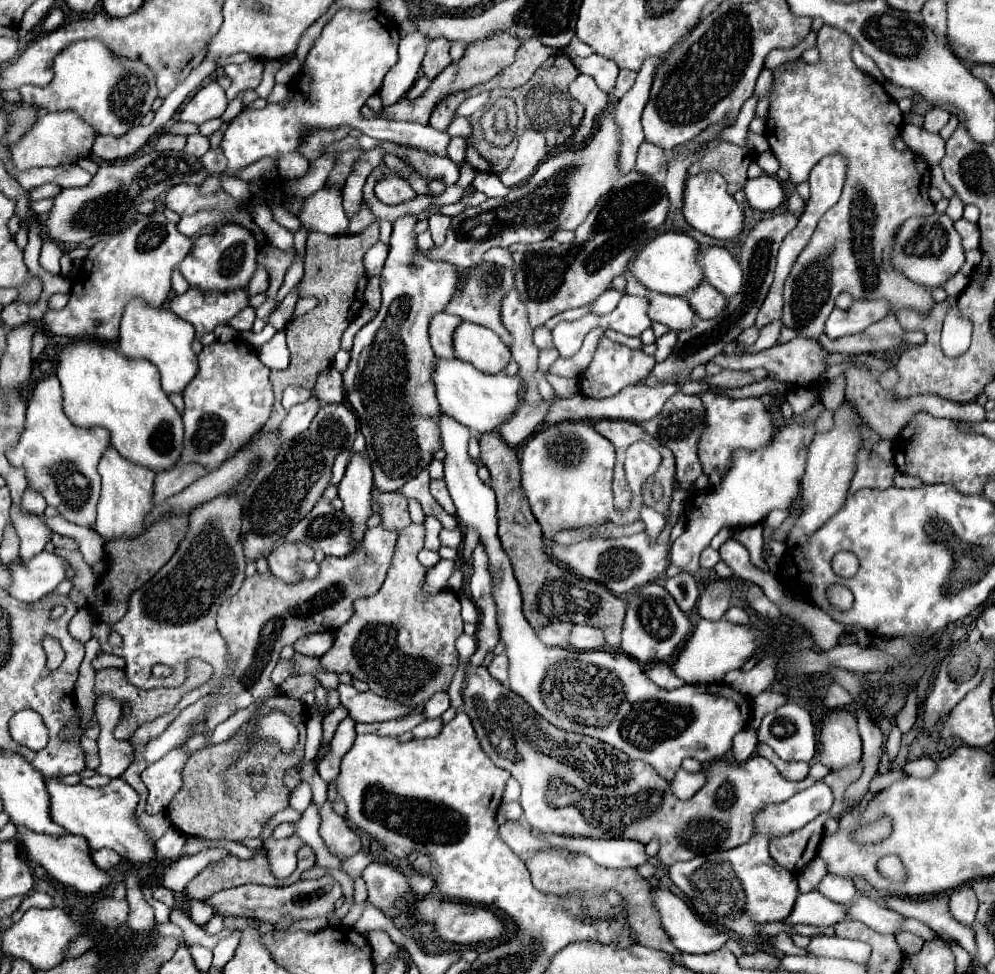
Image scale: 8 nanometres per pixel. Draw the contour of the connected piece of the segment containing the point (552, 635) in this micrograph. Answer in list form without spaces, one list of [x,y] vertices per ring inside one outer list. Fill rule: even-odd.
[[[550,622],[548,626],[538,628],[536,636],[546,646],[566,646],[570,628],[572,628],[572,624],[566,624],[566,622]]]

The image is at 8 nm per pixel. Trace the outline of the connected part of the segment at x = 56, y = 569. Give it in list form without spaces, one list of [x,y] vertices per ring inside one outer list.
[[[46,550],[26,562],[14,562],[8,566],[8,594],[22,602],[38,602],[64,580],[64,566],[64,558]]]

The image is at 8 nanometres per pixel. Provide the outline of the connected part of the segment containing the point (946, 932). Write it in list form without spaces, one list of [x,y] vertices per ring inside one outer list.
[[[886,896],[888,908],[896,910],[898,914],[906,918],[916,918],[924,922],[932,932],[936,932],[938,938],[946,942],[956,942],[962,946],[972,958],[976,956],[976,940],[974,930],[968,926],[958,924],[950,912],[948,912],[948,898],[936,896],[930,900],[912,900],[912,898],[898,898],[898,896]]]

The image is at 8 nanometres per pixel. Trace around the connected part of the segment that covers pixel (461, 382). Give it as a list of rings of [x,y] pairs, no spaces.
[[[436,358],[432,366],[432,384],[436,388],[436,398],[444,414],[456,418],[474,434],[484,434],[494,430],[516,410],[520,378],[506,376],[504,372],[484,374],[476,370],[470,362],[458,358]]]

